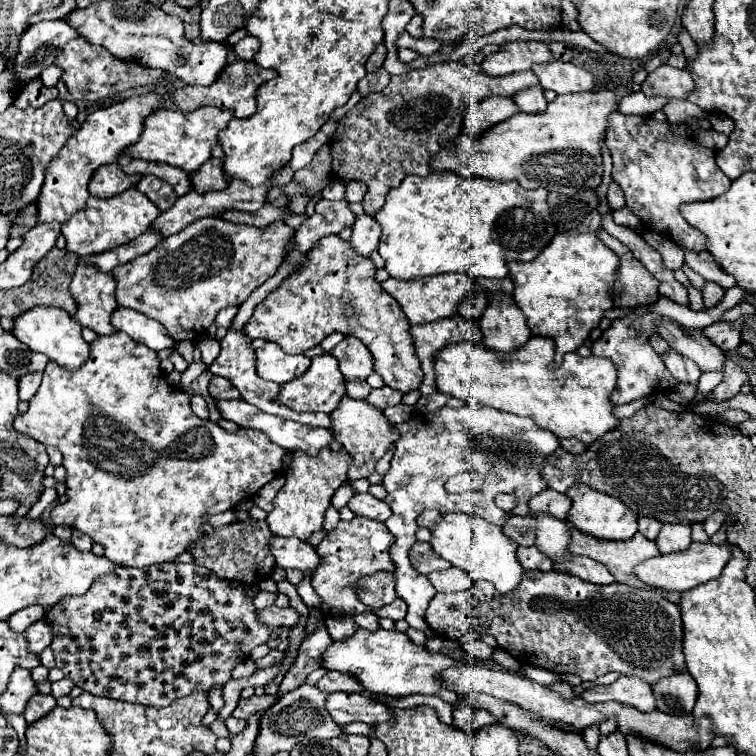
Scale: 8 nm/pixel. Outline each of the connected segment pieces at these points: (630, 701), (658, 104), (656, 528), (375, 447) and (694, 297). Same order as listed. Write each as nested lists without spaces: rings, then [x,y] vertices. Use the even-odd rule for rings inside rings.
[[[618,677],[612,685],[590,685],[584,689],[582,699],[588,703],[606,703],[618,701],[624,705],[632,705],[640,711],[656,709],[656,697],[652,687],[638,677]]]
[[[642,91],[632,92],[619,102],[618,110],[626,115],[652,115],[662,110],[667,101],[659,96],[648,98]]]
[[[638,517],[638,531],[640,531],[644,537],[648,537],[648,539],[654,541],[654,539],[658,537],[660,529],[662,529],[662,523],[656,521],[654,517]]]
[[[348,395],[342,397],[338,409],[332,413],[332,431],[336,441],[342,445],[342,449],[352,457],[350,469],[348,469],[350,481],[370,477],[376,471],[376,463],[388,453],[388,449],[398,439],[396,429],[388,423],[388,419],[382,415],[380,409],[368,405],[366,401],[350,399]]]
[[[693,286],[689,287],[688,297],[690,299],[689,307],[691,307],[693,311],[702,311],[702,309],[706,309],[703,303],[702,293],[698,289]]]

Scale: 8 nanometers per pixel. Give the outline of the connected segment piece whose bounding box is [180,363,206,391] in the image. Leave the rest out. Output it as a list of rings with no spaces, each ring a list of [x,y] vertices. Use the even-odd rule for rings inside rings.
[[[192,363],[184,373],[182,373],[182,381],[180,381],[180,387],[184,389],[184,391],[188,391],[190,387],[192,387],[192,381],[194,379],[198,379],[202,373],[204,373],[204,369],[206,369],[206,365],[204,363]]]

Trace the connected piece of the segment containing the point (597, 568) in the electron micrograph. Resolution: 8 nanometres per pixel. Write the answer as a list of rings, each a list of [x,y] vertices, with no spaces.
[[[570,557],[566,563],[562,565],[554,565],[558,571],[566,571],[570,575],[580,577],[582,581],[588,583],[598,583],[598,585],[610,585],[616,579],[612,577],[612,573],[608,573],[608,569],[604,569],[604,565],[600,565],[598,561],[592,561],[590,557]]]

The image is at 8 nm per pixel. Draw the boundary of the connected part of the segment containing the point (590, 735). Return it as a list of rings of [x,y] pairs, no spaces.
[[[592,725],[592,727],[588,727],[588,731],[584,731],[584,733],[582,733],[582,737],[584,737],[584,743],[588,743],[588,749],[596,751],[596,745],[598,745],[598,741],[600,741],[598,725]]]

